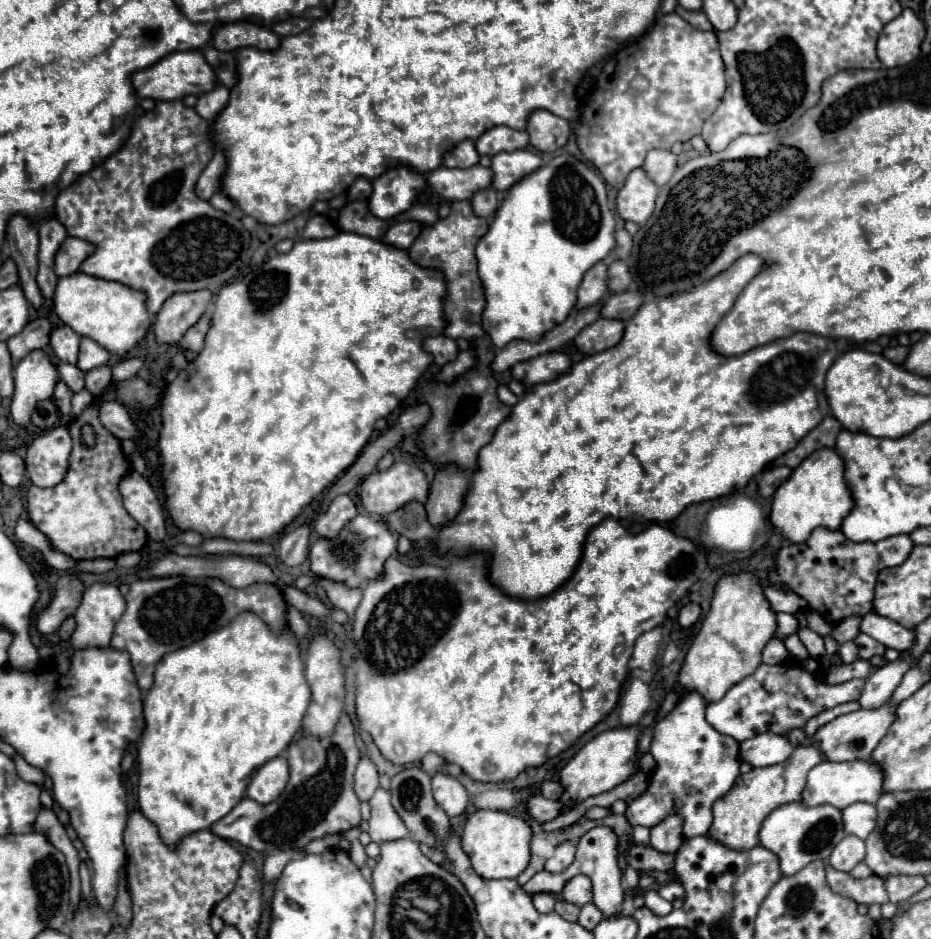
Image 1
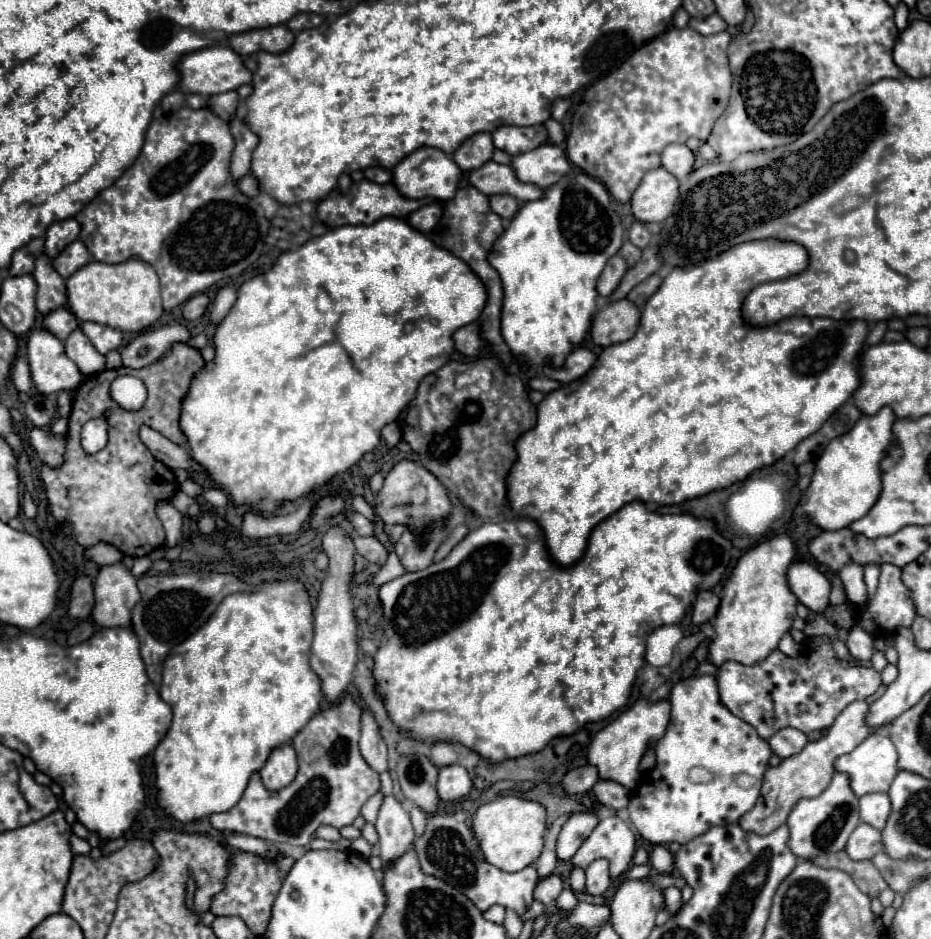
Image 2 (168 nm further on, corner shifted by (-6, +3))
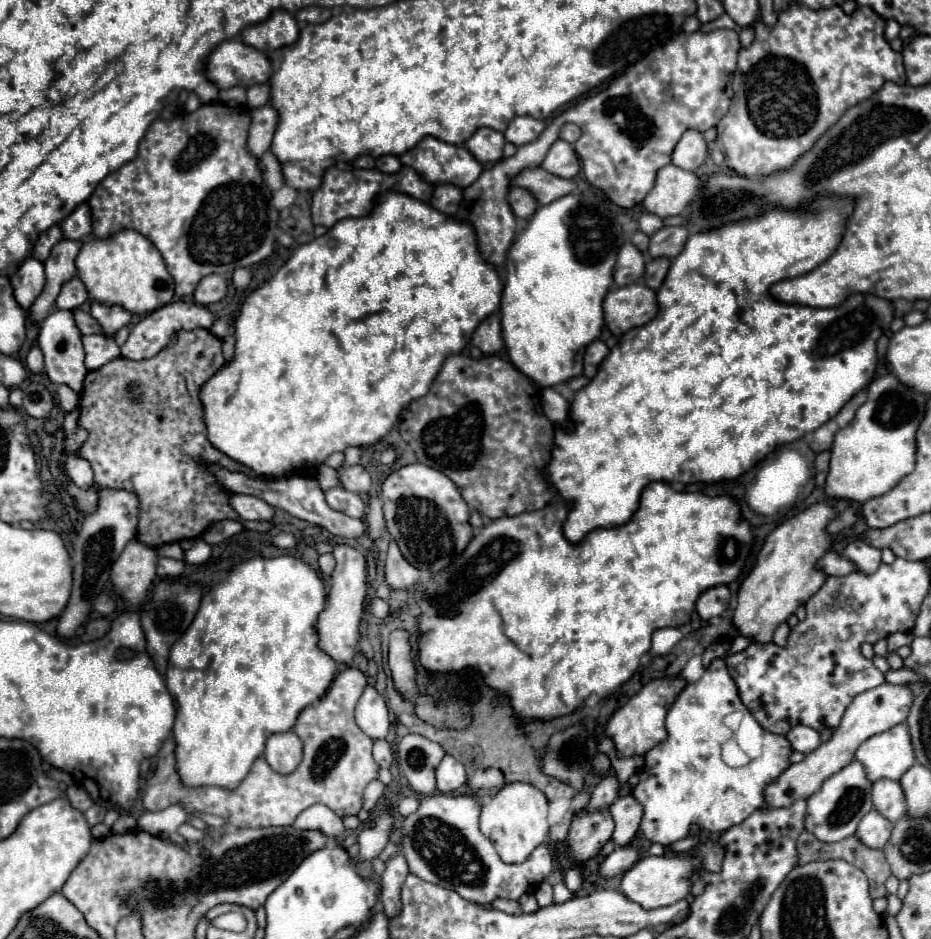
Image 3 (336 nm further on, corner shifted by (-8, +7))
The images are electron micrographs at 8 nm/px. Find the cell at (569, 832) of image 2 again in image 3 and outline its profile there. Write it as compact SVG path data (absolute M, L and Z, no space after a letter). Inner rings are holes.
M606 776L600 780L600 784L594 788L592 796L590 796L590 802L586 806L588 812L604 812L610 808L610 804L618 798L618 782L614 776Z

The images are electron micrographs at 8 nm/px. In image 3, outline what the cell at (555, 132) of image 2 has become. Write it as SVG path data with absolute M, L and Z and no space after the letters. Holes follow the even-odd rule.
M564 124L562 128L560 128L560 138L562 140L566 140L566 142L574 142L574 140L578 140L578 136L580 136L580 128L576 126L576 124Z

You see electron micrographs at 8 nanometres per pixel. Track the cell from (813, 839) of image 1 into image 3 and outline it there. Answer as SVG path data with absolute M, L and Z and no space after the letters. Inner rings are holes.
M856 760L850 762L846 768L842 768L834 776L830 776L822 784L820 792L816 792L814 796L808 798L808 810L806 810L806 818L804 818L806 832L814 834L824 844L840 842L840 840L852 836L856 832L856 826L862 820L862 816L872 810L870 788L872 788L872 784L870 784L870 780L866 780L866 772L862 772L862 764L858 764Z

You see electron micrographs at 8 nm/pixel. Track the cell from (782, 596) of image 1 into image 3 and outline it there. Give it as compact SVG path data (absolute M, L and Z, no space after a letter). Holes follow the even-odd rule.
M828 552L818 560L818 570L824 572L824 576L846 576L850 572L854 572L854 564L850 564L848 560L840 558L838 552Z

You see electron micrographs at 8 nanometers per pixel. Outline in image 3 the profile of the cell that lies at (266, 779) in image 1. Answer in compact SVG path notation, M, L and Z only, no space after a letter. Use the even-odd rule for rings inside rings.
M292 730L268 736L264 758L278 774L290 774L302 762L302 740Z

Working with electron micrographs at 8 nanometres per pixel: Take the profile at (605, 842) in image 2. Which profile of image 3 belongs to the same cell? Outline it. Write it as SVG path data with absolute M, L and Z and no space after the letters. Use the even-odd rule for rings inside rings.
M628 794L628 796L618 798L610 806L610 816L616 824L614 834L612 834L612 842L616 846L628 846L638 832L638 824L642 820L642 806Z

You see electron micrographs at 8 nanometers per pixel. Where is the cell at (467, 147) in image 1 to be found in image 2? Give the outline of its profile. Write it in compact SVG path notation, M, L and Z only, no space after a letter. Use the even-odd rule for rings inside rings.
M482 132L482 134L476 134L476 136L470 136L468 140L464 140L464 144L460 144L460 148L452 154L454 162L464 170L472 170L472 168L480 168L484 166L492 154L494 154L494 144L492 144L492 134L488 132ZM490 148L492 148L492 154L490 154Z

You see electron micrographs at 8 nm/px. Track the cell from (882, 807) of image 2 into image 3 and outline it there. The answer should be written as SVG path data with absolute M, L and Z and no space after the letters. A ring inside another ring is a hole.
M894 780L874 782L874 786L872 786L872 804L890 822L896 822L906 812L906 804L902 800L902 788Z

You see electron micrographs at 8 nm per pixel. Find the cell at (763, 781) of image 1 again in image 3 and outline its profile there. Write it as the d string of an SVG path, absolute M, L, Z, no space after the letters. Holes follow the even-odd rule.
M880 684L878 688L866 690L858 694L852 704L846 708L840 726L832 732L830 740L820 744L814 752L808 752L802 762L790 764L774 782L770 782L764 788L764 804L768 808L786 808L792 806L798 800L810 798L818 788L822 788L824 780L828 780L832 774L840 772L846 764L854 760L856 748L870 736L886 732L894 728L896 724L902 724L910 712L910 704L914 700L912 690L906 686L892 686L892 684Z

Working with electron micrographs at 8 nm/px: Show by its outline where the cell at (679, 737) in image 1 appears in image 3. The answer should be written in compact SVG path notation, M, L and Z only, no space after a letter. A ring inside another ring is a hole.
M722 658L712 660L704 676L678 694L666 716L666 730L668 740L646 752L640 784L632 790L632 796L644 808L640 822L642 834L662 846L686 838L694 824L712 834L720 834L746 820L746 816L764 806L764 786L788 768L788 756L792 752L784 736L766 732L752 722L752 714L740 702L736 684ZM734 712L740 712L742 718L736 744L748 756L748 762L742 766L728 766L722 758L722 744L734 734L724 724L724 718Z

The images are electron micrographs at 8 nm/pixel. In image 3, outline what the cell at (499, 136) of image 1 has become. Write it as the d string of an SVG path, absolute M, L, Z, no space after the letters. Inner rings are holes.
M516 116L508 124L504 138L506 138L506 142L510 142L514 146L524 146L524 144L534 142L544 132L544 128L546 128L546 124L542 120L534 120L530 116Z

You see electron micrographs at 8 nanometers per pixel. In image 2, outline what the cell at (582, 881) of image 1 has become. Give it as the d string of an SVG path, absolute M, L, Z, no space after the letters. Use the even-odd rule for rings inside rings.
M600 858L594 860L588 868L586 868L586 890L594 896L600 896L608 890L610 886L610 870L608 870L608 860Z

